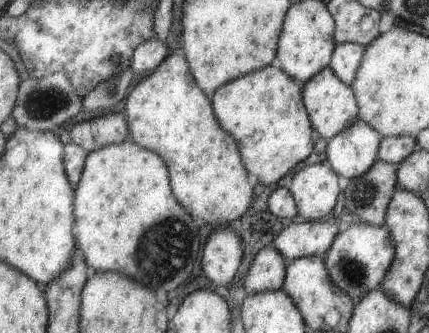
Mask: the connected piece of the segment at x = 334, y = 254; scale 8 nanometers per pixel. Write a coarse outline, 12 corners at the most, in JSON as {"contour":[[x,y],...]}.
{"contour":[[350,224],[323,255],[356,305],[394,257],[385,224]]}

